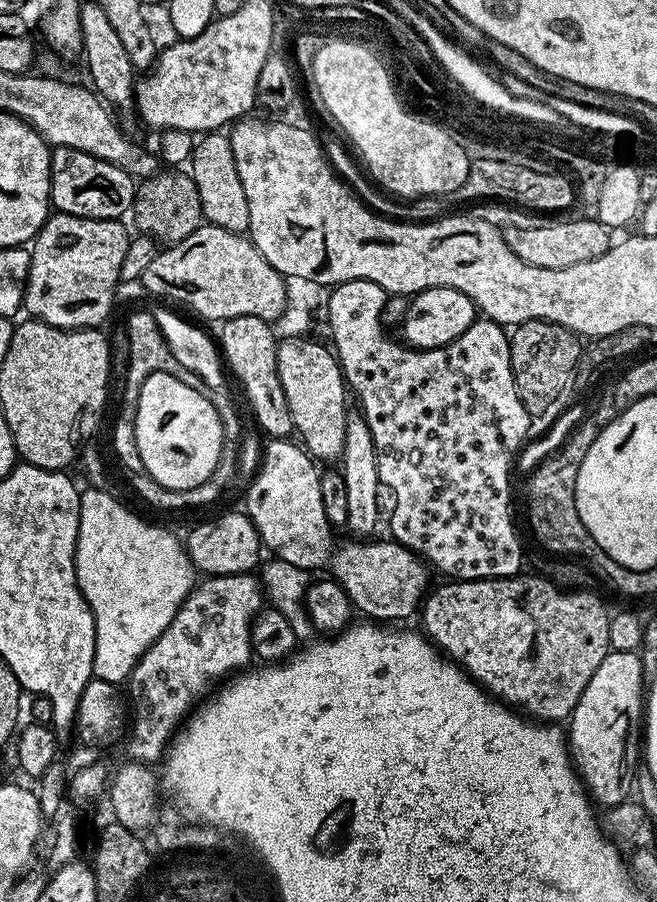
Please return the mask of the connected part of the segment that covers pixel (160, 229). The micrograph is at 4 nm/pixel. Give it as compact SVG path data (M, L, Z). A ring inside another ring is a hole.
M160 170L155 176L141 179L136 184L130 212L136 215L136 224L145 232L143 235L164 246L182 242L202 224L198 186L194 186L191 175L184 170Z

